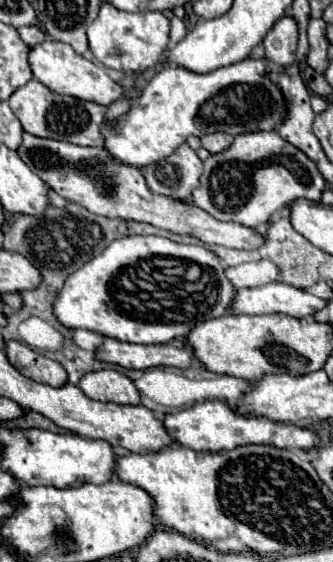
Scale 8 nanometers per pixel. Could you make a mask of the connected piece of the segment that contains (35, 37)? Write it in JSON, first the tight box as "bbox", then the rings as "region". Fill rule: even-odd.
{"bbox":[17,27,45,47],"region":[[[21,27],[17,29],[21,39],[31,47],[31,45],[39,45],[45,41],[45,33],[39,29],[39,27]]]}

